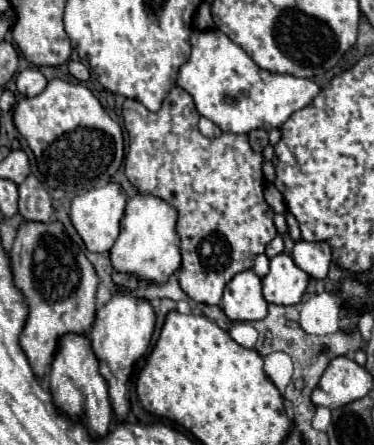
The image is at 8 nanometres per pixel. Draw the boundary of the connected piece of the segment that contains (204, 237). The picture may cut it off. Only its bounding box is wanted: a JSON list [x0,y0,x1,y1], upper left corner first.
[123,87,277,305]

